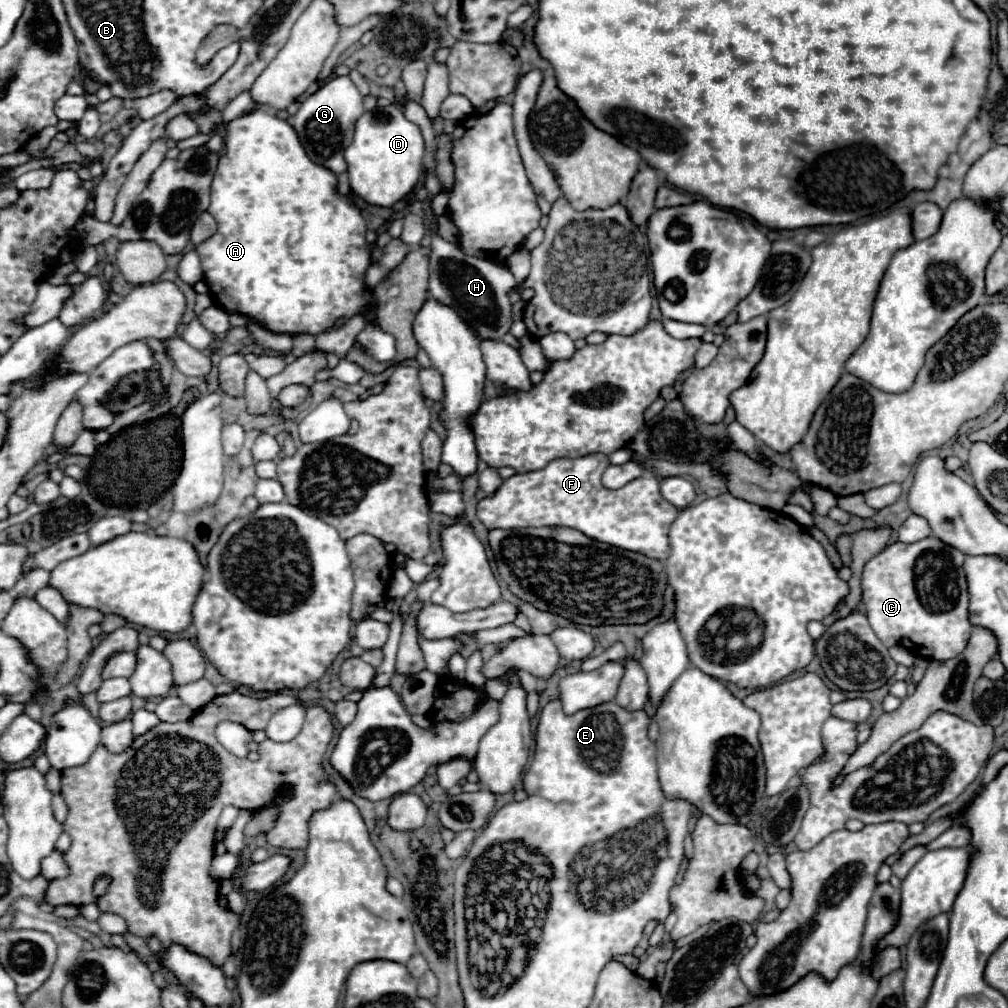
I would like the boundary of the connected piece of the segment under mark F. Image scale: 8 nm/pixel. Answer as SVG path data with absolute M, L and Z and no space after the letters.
M595 453L579 459L555 459L543 469L519 473L503 481L497 493L479 501L477 517L487 529L563 525L613 547L665 561L671 553L667 531L677 517L677 509L663 499L659 479L641 475L617 491L605 489L601 475L607 465L607 455Z

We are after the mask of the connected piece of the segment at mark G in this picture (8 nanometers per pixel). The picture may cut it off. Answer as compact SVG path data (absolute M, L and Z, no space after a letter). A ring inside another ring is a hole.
M333 77L317 93L309 95L301 103L299 111L291 117L291 125L295 127L307 155L315 163L331 169L333 173L343 173L347 169L343 151L353 139L357 117L361 117L363 113L363 95L355 87L355 83L349 77Z

